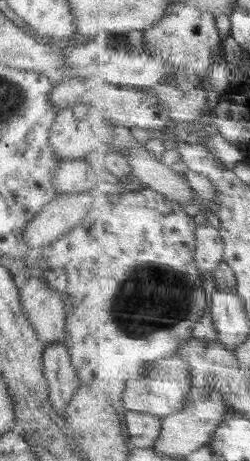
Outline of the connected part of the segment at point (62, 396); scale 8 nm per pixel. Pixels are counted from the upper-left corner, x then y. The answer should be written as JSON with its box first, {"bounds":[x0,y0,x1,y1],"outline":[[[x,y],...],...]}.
{"bounds":[42,344,81,416],"outline":[[[47,344],[42,359],[43,376],[48,386],[49,400],[53,408],[64,416],[65,406],[81,384],[70,361],[67,344]]]}

